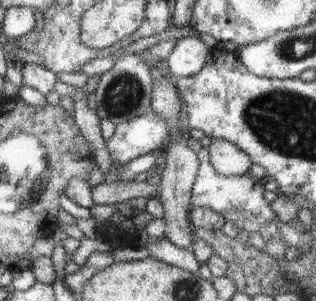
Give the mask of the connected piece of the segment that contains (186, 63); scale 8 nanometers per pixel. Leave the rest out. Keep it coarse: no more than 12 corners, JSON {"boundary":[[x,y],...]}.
{"boundary":[[199,36],[182,37],[167,57],[175,79],[204,68],[211,49]]}

